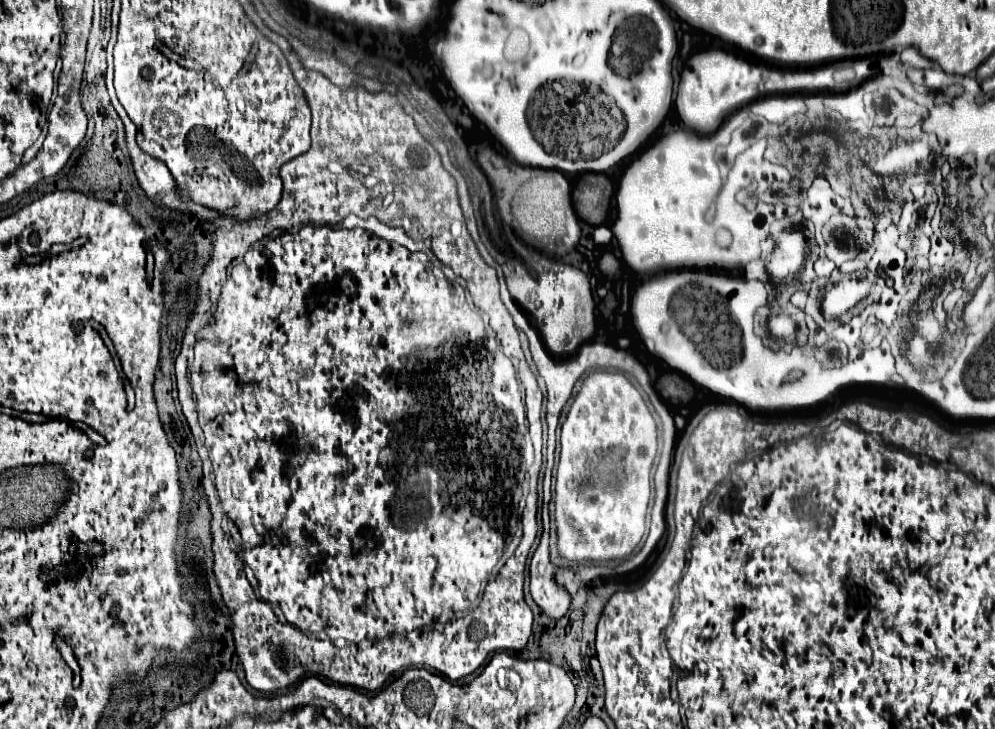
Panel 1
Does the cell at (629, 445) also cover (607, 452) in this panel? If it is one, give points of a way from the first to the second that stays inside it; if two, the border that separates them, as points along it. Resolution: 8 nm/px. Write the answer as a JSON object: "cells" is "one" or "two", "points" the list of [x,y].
{"cells":"one","points":[[618,450]]}

